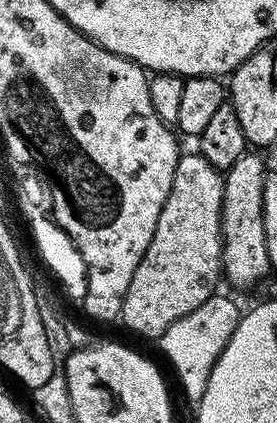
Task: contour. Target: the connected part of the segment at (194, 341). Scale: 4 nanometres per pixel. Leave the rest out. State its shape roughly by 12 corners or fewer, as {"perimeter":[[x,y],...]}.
{"perimeter":[[214,294],[159,337],[186,398],[203,398],[243,308]]}

